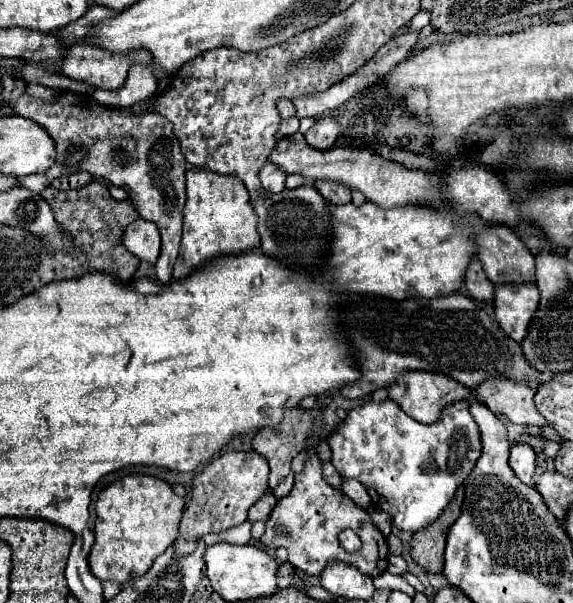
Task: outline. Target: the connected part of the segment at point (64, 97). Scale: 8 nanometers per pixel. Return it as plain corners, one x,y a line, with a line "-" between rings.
70,91
58,93
54,103
44,103
30,97
28,93
22,93
16,105
16,113
42,125
58,147
58,159
54,167
50,167
42,175
18,177
18,183
34,193
40,193
50,185
52,179
60,175
88,171
90,175
104,177
112,185
122,187
132,199
140,217
158,225
162,235
162,251
156,263
156,279
160,283
170,283
172,267
178,257
182,209
186,203
186,161
168,119
160,113
146,113
138,117
126,109
122,111
118,107
98,105
90,95

